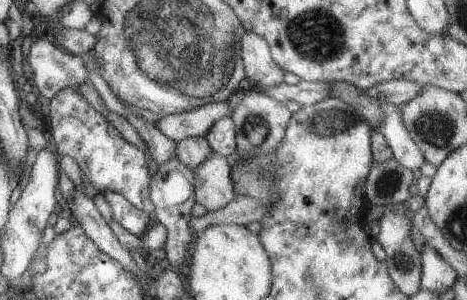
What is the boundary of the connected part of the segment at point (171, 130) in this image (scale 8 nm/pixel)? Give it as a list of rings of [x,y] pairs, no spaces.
[[[217,101],[178,115],[160,117],[155,126],[176,142],[189,137],[205,137],[210,126],[221,117],[231,114],[231,101]]]

